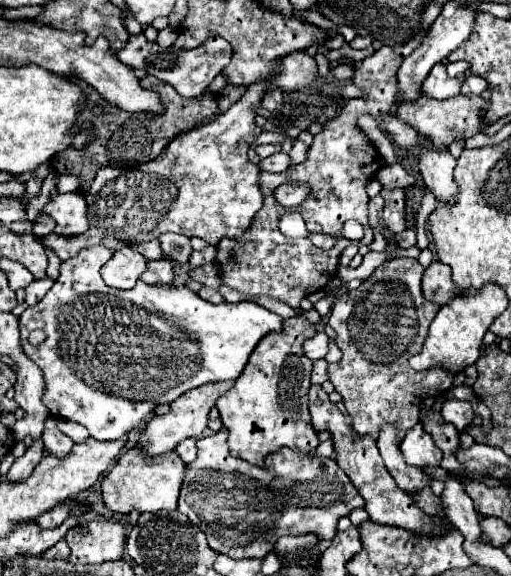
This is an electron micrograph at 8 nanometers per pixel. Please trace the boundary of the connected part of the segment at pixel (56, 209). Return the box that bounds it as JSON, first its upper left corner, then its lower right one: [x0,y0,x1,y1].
[43,192,89,236]

